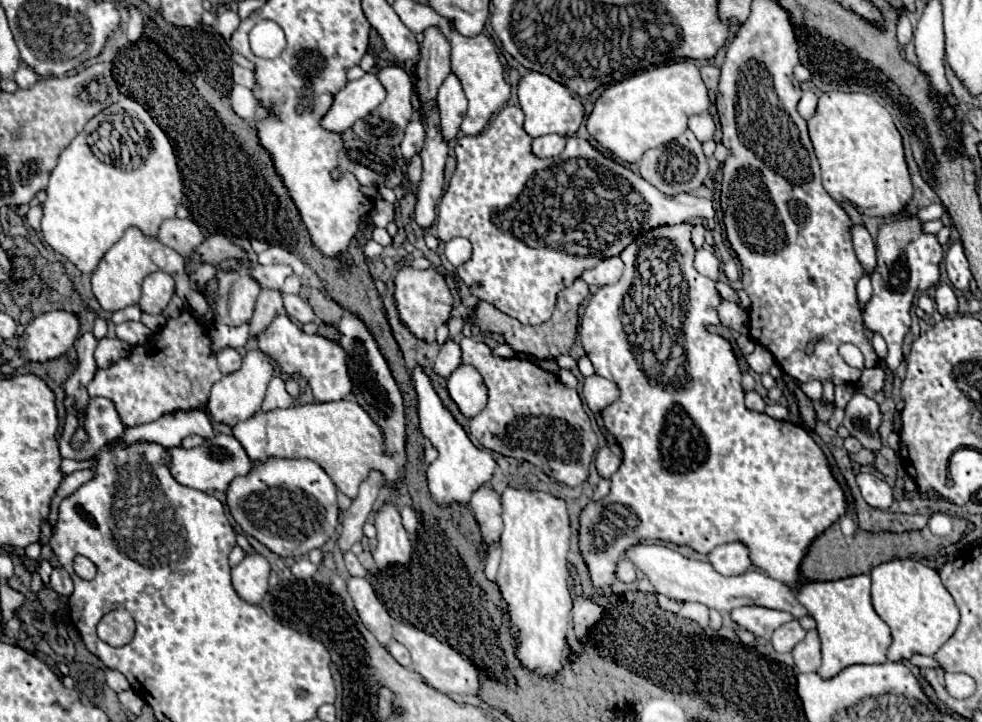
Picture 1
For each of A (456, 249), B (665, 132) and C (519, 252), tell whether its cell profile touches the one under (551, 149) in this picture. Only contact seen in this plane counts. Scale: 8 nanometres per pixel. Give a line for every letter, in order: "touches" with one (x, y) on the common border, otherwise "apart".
A: apart
B: apart
C: touches (547, 157)

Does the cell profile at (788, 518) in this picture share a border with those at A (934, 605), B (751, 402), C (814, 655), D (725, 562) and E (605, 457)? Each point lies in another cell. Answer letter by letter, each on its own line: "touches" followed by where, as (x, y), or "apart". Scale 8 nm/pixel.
A: touches (880, 617)
B: touches (748, 408)
C: touches (820, 649)
D: touches (735, 541)
E: touches (617, 469)

